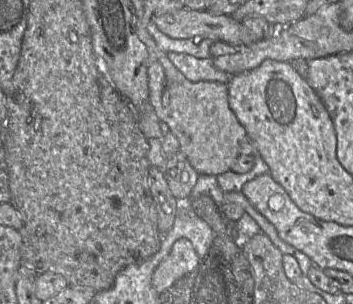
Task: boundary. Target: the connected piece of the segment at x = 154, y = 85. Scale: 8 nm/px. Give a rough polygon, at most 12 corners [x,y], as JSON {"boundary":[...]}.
{"boundary":[[135,19],[149,102],[198,174],[239,157],[228,86],[189,81]]}

